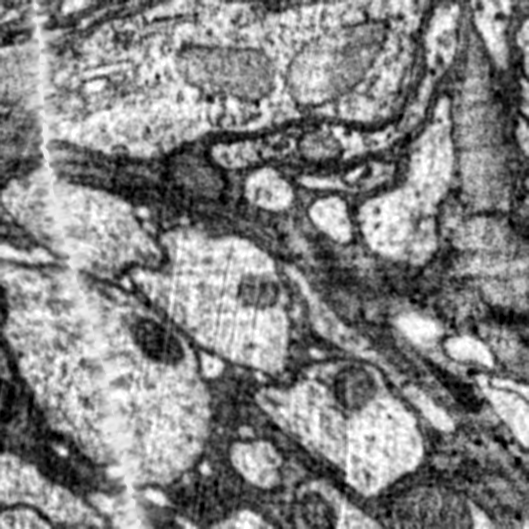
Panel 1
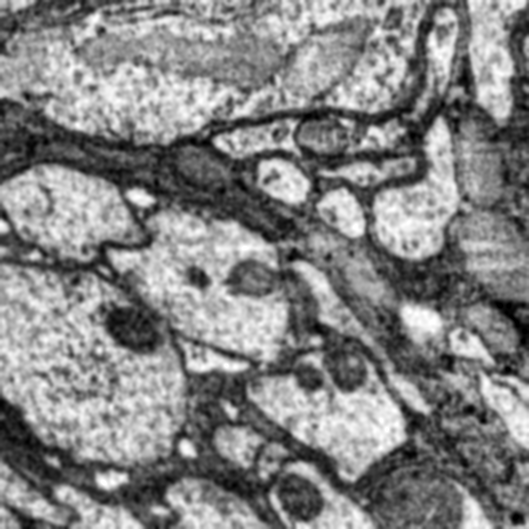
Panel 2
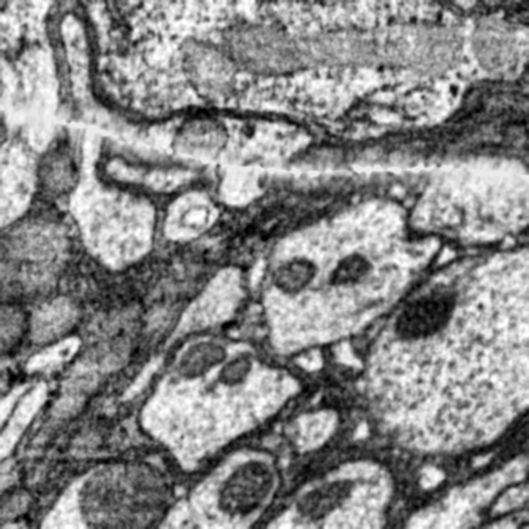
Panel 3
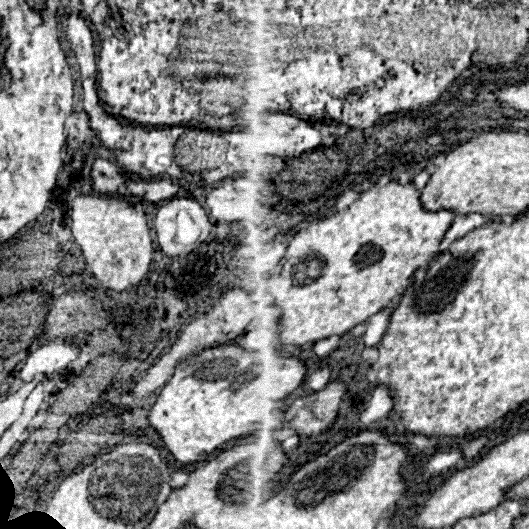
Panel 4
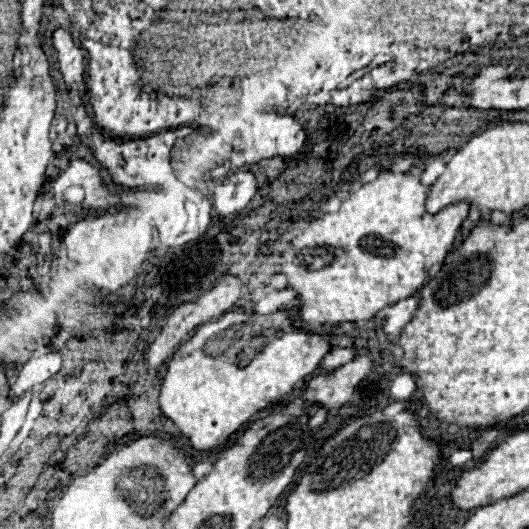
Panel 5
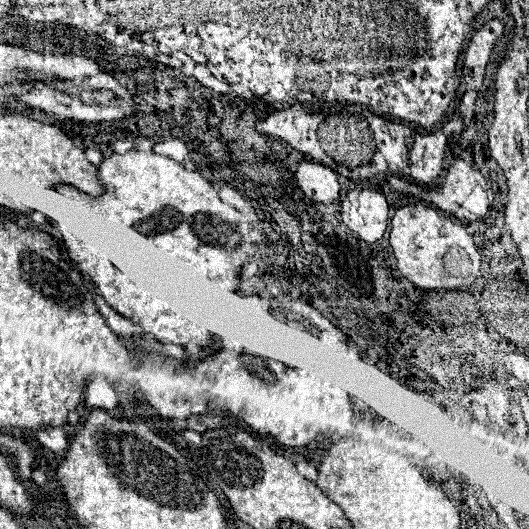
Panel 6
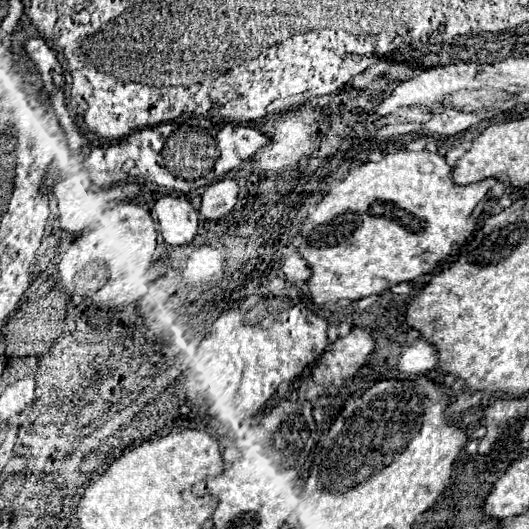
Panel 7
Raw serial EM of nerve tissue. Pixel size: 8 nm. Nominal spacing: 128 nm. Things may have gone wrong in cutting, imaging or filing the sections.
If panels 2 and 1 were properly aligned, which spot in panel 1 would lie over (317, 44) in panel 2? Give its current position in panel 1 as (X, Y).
(320, 56)

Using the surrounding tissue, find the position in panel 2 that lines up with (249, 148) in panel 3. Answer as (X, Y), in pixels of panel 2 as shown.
(273, 147)

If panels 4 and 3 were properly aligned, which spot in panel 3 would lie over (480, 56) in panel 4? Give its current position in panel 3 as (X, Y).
(476, 55)

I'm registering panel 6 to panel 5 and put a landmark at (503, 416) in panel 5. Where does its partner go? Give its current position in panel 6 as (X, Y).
(9, 433)

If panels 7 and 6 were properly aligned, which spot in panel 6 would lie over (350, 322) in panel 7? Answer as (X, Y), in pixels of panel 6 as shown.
(159, 359)

